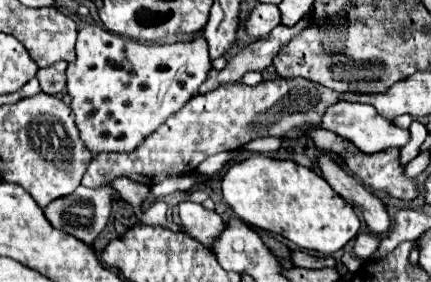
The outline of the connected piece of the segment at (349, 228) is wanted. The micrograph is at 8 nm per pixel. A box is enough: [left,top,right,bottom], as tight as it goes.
[221,154,361,256]

